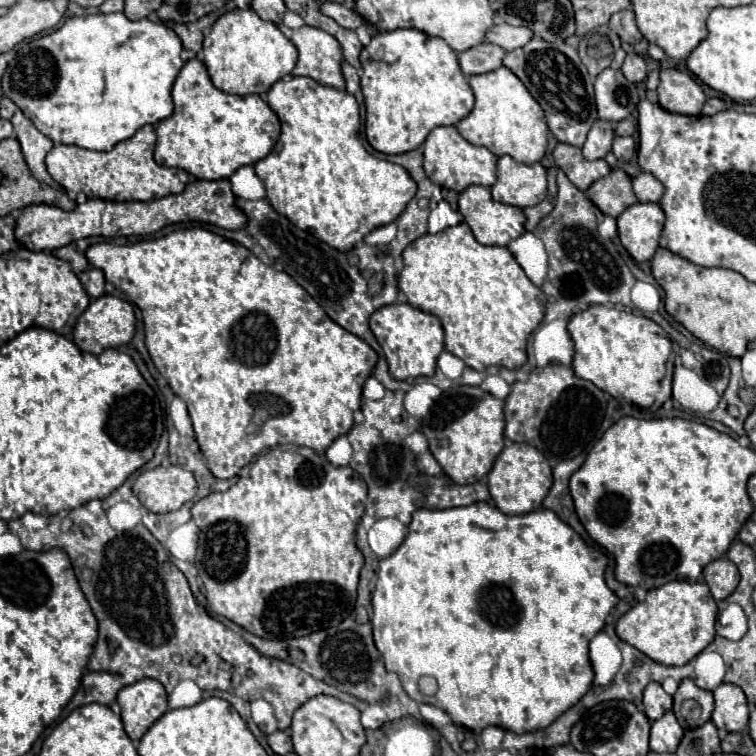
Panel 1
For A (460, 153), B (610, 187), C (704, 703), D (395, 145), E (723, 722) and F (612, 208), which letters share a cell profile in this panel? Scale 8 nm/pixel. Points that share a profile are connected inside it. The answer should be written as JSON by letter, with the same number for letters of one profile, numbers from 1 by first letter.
{"A":1,"B":2,"C":3,"D":4,"E":5,"F":2}

